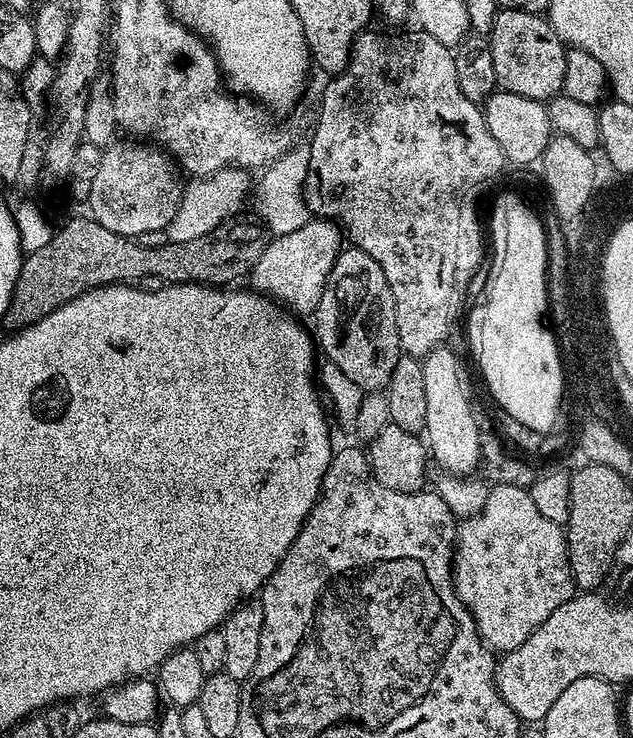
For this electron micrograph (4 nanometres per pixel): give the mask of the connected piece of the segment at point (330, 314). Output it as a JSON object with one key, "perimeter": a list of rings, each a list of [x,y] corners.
{"perimeter":[[[360,248],[349,249],[341,251],[332,267],[314,313],[314,336],[327,361],[336,364],[363,392],[378,392],[387,387],[404,352],[398,338],[397,310],[382,266]]]}

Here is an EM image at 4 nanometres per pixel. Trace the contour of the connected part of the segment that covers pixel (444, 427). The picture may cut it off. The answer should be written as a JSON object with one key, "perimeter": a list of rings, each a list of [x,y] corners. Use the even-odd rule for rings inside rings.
{"perimeter":[[[441,346],[423,357],[422,378],[426,385],[426,426],[423,435],[431,459],[445,469],[445,473],[456,477],[471,477],[481,467],[480,438],[482,427],[472,413],[472,400],[460,373],[460,360],[448,349]]]}

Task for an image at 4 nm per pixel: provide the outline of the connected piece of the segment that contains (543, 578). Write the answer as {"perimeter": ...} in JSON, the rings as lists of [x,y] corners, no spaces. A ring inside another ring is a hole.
{"perimeter":[[[518,486],[489,487],[486,504],[474,517],[465,519],[459,525],[456,537],[456,554],[454,557],[454,583],[458,598],[470,610],[480,631],[484,643],[493,653],[513,652],[558,606],[572,599],[577,591],[572,581],[570,558],[568,557],[568,538],[561,525],[550,522],[534,506],[528,489]]]}

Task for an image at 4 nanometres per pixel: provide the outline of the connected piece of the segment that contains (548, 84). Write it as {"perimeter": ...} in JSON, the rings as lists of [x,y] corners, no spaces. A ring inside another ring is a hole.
{"perimeter":[[[501,9],[489,32],[488,45],[501,91],[541,102],[563,91],[567,47],[547,17],[535,12]]]}

